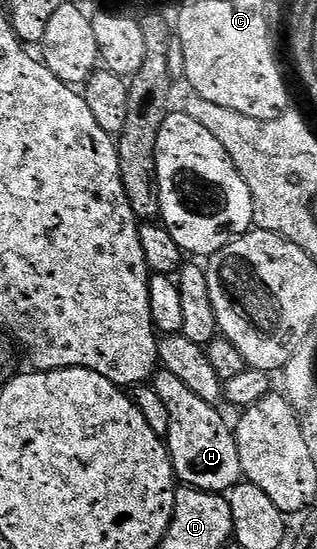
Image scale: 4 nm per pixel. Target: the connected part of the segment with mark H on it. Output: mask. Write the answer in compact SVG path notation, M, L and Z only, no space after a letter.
M160 368L153 378L155 393L167 412L165 444L171 454L171 467L175 476L188 489L200 489L206 493L226 495L243 477L241 455L237 455L237 443L232 426L218 412L216 406L205 403L193 395L189 387L168 369Z

